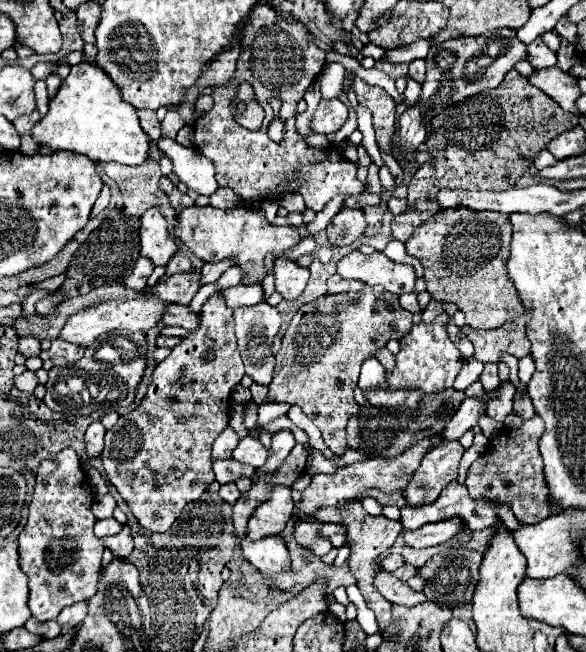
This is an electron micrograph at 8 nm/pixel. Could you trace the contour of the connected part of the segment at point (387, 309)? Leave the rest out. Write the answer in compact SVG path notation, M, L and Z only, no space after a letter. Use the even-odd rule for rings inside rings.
M366 286L358 294L320 296L318 300L298 310L298 314L292 318L286 330L286 336L282 338L282 348L276 354L276 374L268 386L270 400L298 404L304 410L304 414L312 418L312 422L318 426L326 446L336 456L342 456L348 450L346 424L352 416L360 414L360 406L354 402L354 386L358 384L362 362L366 358L372 358L376 350L384 348L388 340L404 338L404 334L408 334L410 328L412 328L412 314L400 306L398 296L388 294L386 290Z

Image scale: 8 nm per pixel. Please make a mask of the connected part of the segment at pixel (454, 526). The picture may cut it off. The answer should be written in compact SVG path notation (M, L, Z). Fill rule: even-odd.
M448 518L444 522L434 522L420 526L416 530L404 530L404 542L410 548L428 548L448 542L462 526L462 518Z

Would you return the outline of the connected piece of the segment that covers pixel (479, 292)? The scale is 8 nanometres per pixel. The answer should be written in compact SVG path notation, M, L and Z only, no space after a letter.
M450 208L440 210L422 226L418 226L406 242L406 252L422 262L424 280L432 300L454 302L466 314L466 322L472 328L502 328L506 322L516 320L524 312L520 300L516 298L516 288L512 286L512 280L508 278L506 270L506 262L510 256L510 240L512 240L512 224L506 214Z

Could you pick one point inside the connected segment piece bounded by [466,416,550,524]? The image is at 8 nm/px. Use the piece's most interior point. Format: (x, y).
(511, 474)

